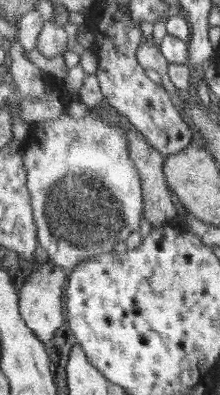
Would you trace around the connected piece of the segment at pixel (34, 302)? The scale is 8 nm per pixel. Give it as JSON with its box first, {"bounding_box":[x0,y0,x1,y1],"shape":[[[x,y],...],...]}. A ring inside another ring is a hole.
{"bounding_box":[20,260,68,341],"shape":[[[48,260],[41,264],[35,272],[26,274],[25,282],[20,288],[20,312],[40,340],[51,341],[55,331],[63,325],[63,293],[65,293],[65,276],[68,275],[59,266]]]}

